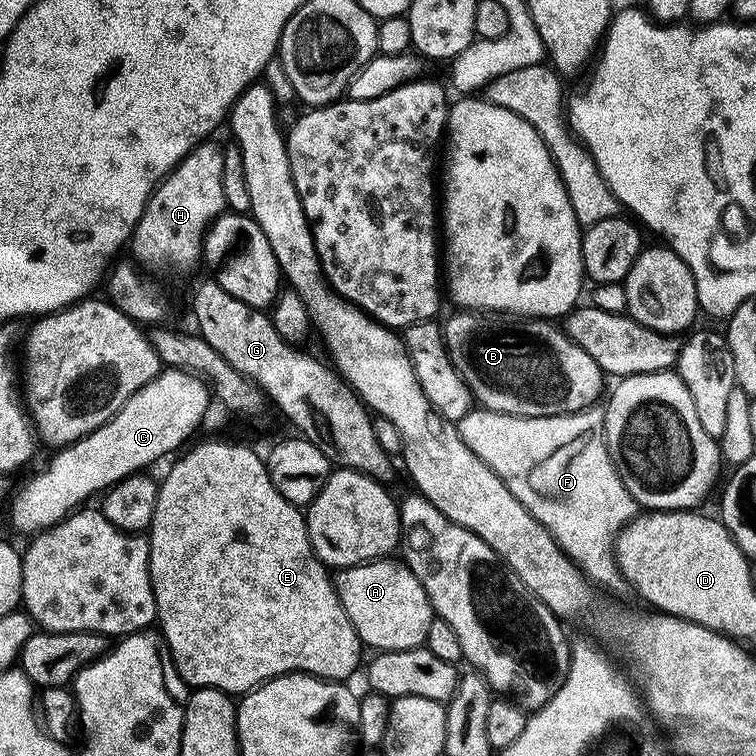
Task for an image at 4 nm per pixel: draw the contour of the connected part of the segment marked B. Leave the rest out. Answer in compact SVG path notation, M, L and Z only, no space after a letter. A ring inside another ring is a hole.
M460 310L443 325L444 345L458 374L472 391L473 401L483 411L497 417L510 416L521 420L548 420L551 416L571 416L601 403L606 374L568 337L559 323L509 316L498 312Z

